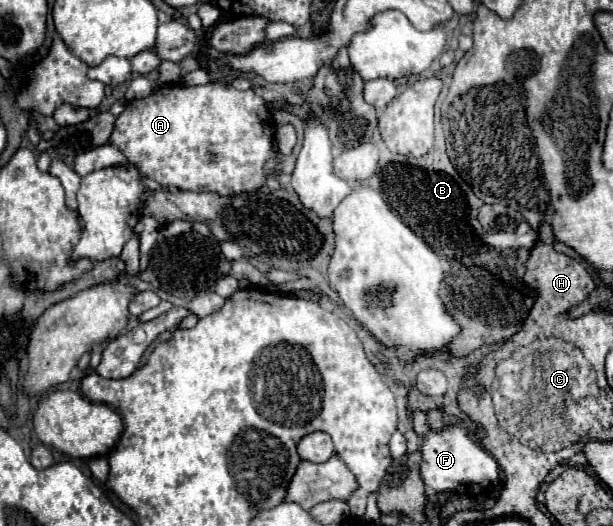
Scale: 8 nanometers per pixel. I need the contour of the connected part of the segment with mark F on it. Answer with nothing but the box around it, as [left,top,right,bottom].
[414,412,498,494]

